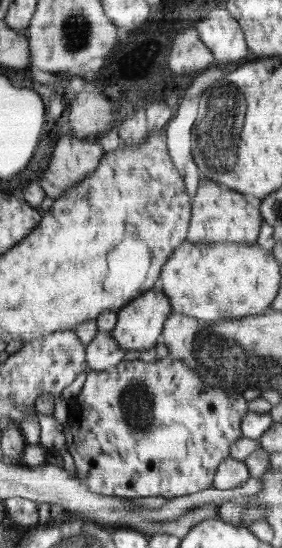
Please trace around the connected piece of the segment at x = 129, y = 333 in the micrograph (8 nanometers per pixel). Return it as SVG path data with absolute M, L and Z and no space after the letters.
M155 284L120 309L111 332L113 339L124 351L153 348L171 311L170 300Z

